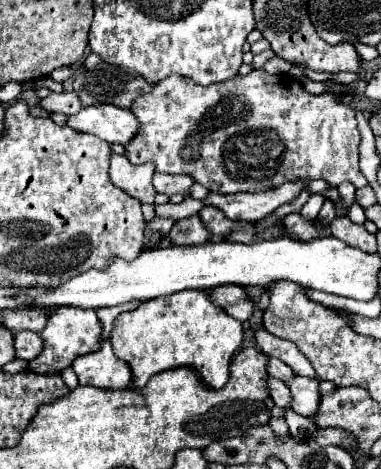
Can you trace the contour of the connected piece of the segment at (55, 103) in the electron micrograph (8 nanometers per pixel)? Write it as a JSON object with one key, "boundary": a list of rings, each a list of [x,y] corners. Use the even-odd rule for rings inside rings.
{"boundary":[[[72,91],[72,93],[50,93],[48,97],[44,97],[40,103],[38,103],[42,109],[50,111],[50,113],[62,113],[62,115],[74,115],[80,111],[80,99],[78,95]]]}

